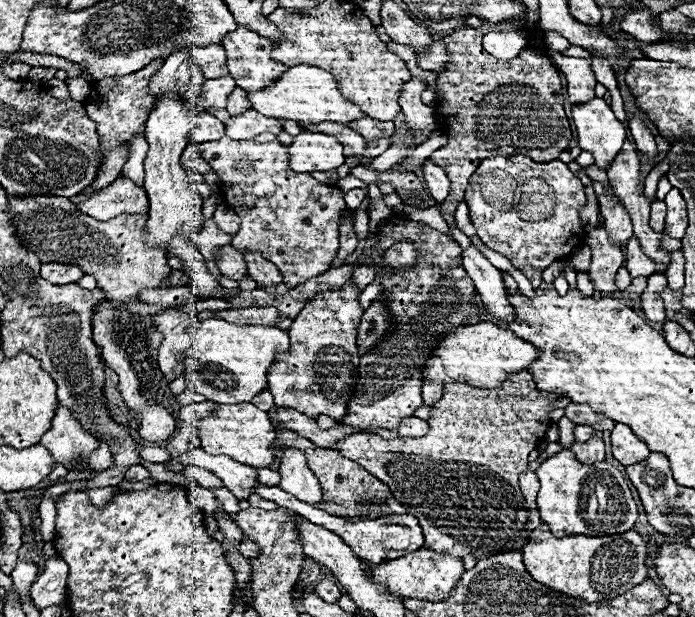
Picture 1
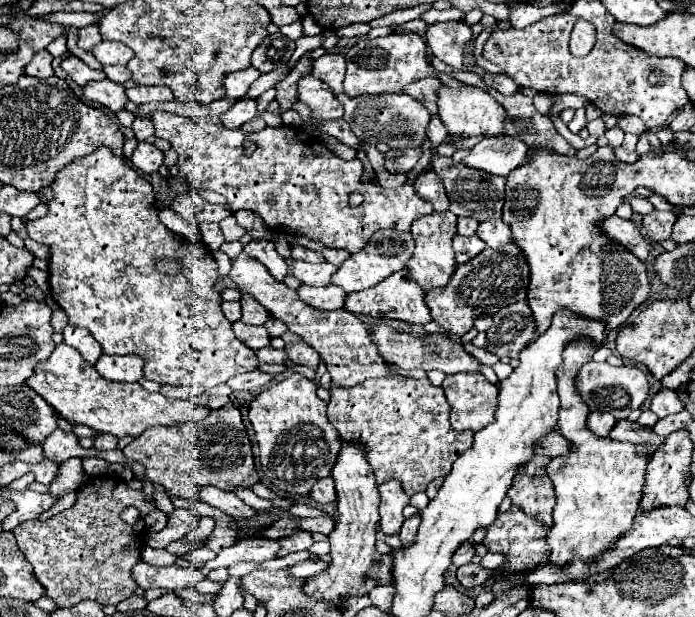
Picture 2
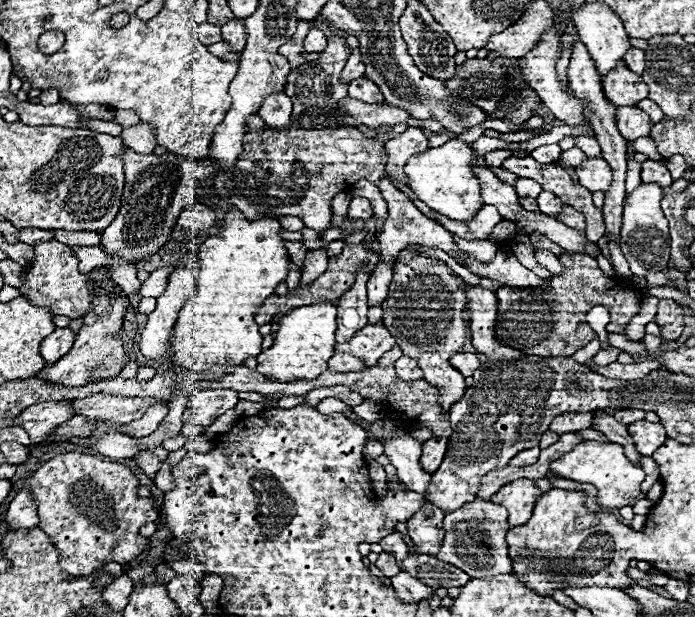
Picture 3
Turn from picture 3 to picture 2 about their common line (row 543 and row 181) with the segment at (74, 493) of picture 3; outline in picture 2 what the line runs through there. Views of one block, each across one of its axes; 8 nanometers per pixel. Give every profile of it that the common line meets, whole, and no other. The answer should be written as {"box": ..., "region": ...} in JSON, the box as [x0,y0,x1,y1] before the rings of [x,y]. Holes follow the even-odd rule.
{"box":[26,148,258,388],"region":[[[96,148],[96,152],[82,156],[80,160],[72,160],[72,164],[66,164],[56,174],[56,180],[50,184],[50,190],[54,192],[54,198],[46,202],[48,214],[40,220],[26,222],[26,230],[28,230],[28,236],[32,240],[46,244],[52,250],[50,252],[50,266],[48,266],[50,294],[60,304],[60,308],[68,314],[68,320],[72,326],[80,326],[80,328],[90,330],[90,334],[98,340],[98,344],[102,346],[102,350],[106,354],[136,354],[136,356],[140,356],[144,360],[144,376],[148,380],[158,382],[158,384],[172,384],[172,386],[198,384],[204,388],[214,388],[220,382],[226,382],[228,378],[232,378],[236,374],[250,372],[250,370],[258,368],[258,360],[254,356],[254,350],[250,350],[246,344],[242,344],[234,336],[232,324],[226,320],[226,316],[220,308],[220,294],[212,290],[212,286],[218,282],[218,266],[216,266],[216,260],[214,260],[210,248],[204,242],[200,242],[200,244],[192,242],[192,240],[186,242],[182,236],[176,236],[158,220],[158,210],[152,206],[154,204],[154,190],[152,190],[150,182],[146,178],[142,178],[132,166],[128,166],[124,158],[112,156],[112,152],[108,152],[108,148]],[[162,260],[178,260],[182,270],[178,274],[164,274],[156,268],[156,264]]]}

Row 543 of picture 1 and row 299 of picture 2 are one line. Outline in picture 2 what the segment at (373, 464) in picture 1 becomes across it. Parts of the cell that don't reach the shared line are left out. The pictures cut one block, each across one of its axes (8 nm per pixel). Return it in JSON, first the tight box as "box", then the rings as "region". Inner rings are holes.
{"box":[426,240,530,336],"region":[[[510,240],[504,248],[484,248],[480,256],[468,260],[468,264],[456,264],[448,288],[432,288],[426,294],[426,306],[432,312],[432,320],[440,324],[448,334],[464,336],[478,316],[494,316],[506,302],[514,304],[528,296],[530,268],[524,252]]]}

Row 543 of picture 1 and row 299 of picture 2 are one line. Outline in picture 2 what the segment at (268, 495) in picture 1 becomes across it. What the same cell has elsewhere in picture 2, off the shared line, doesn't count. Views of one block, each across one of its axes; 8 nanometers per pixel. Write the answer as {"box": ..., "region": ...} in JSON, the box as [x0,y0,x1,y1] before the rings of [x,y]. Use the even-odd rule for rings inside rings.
{"box":[344,268,432,324],"region":[[[408,268],[394,272],[388,280],[382,280],[380,284],[368,288],[368,290],[348,294],[344,300],[344,308],[354,314],[368,314],[372,318],[376,318],[376,314],[378,314],[382,318],[398,318],[398,320],[406,320],[412,324],[426,324],[432,320],[430,310],[424,304],[424,290],[420,288],[420,284],[416,284],[416,280],[410,280]]]}

